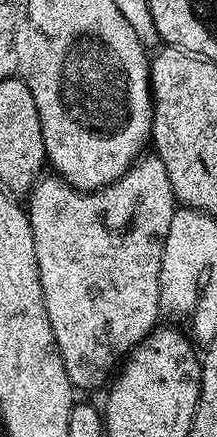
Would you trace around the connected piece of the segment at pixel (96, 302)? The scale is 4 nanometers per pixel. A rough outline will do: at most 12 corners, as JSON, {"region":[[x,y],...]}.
{"region":[[160,156],[26,211],[73,389],[161,323],[178,201]]}

